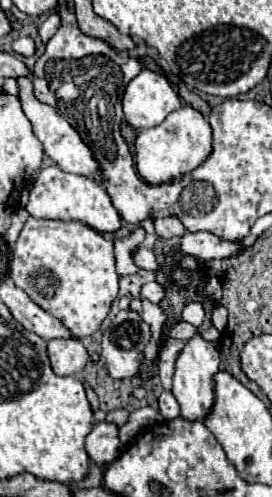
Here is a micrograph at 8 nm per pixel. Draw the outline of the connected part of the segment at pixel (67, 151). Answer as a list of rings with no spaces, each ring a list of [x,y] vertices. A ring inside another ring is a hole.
[[[22,77],[22,79],[16,79],[18,81],[18,97],[20,97],[20,103],[22,103],[22,111],[24,115],[28,117],[28,121],[32,123],[32,131],[34,135],[42,141],[44,145],[44,153],[64,171],[68,173],[78,173],[78,175],[86,175],[86,177],[94,177],[100,181],[100,169],[98,169],[98,163],[96,159],[92,157],[92,151],[88,149],[88,145],[82,143],[80,135],[74,131],[74,127],[62,117],[58,115],[50,105],[44,105],[40,103],[36,97],[34,97],[34,91],[32,91],[32,81],[28,77]]]

